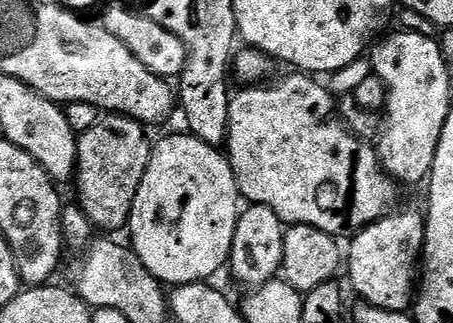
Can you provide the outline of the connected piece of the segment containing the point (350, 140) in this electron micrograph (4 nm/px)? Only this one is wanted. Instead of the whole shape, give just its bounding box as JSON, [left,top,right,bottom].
[226,74,398,237]

